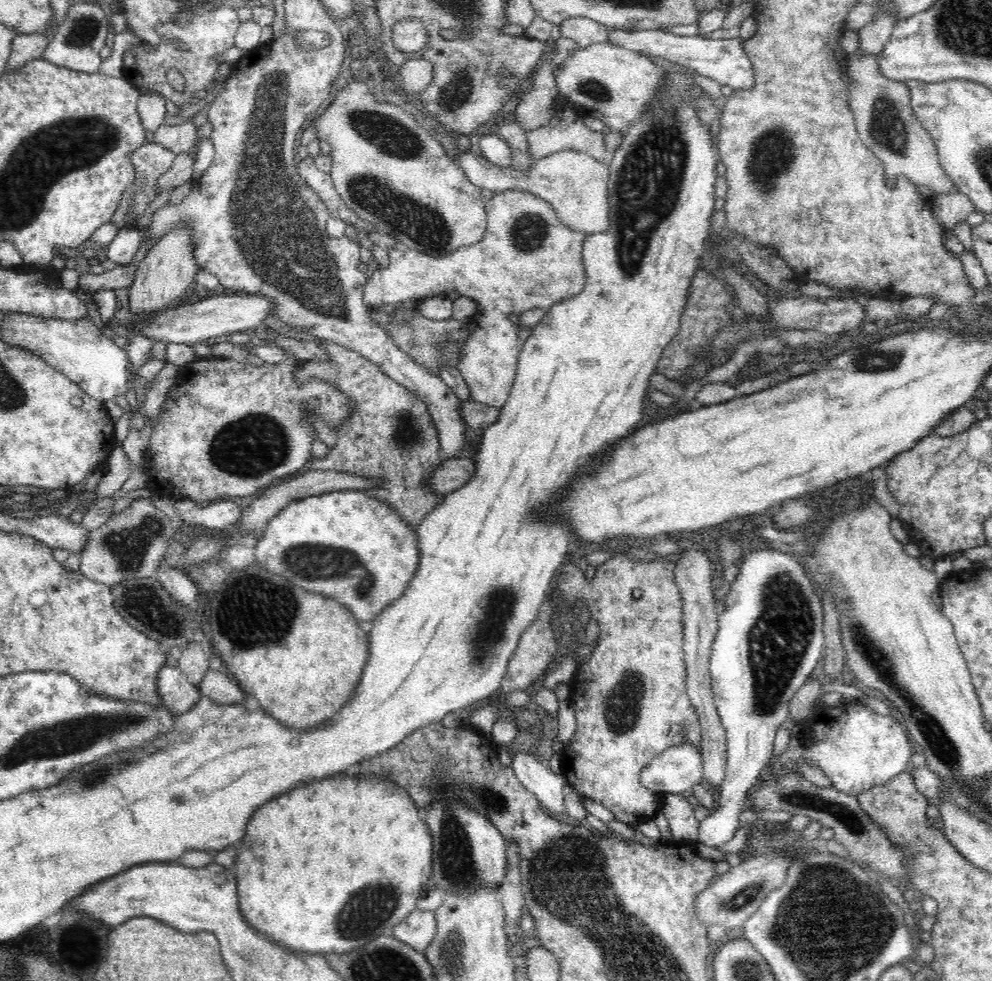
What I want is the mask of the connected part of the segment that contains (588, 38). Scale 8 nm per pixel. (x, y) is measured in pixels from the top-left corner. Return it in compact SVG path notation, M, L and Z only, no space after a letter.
M572 18L566 20L559 26L562 36L567 39L576 41L578 47L588 48L590 44L598 44L607 40L610 30L604 25L595 21L590 21L588 18Z

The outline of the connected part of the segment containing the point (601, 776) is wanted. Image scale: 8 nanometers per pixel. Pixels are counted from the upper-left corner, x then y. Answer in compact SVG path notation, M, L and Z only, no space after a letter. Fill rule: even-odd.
M619 552L596 568L590 580L573 561L566 560L557 581L564 602L572 604L585 600L590 619L599 622L600 631L589 661L576 669L569 684L569 698L574 703L577 726L573 741L561 753L564 775L584 798L602 804L616 820L628 825L654 821L664 802L658 791L642 785L640 772L669 746L691 741L698 747L702 742L699 714L686 688L683 604L680 589L674 581L674 570L674 562L664 562L663 559L643 562ZM634 588L641 590L639 599L632 595Z

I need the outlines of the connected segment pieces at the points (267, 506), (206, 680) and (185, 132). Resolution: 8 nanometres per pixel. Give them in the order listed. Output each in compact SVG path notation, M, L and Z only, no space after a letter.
M309 470L304 474L299 475L289 481L279 481L274 485L268 487L268 489L263 492L263 494L252 501L250 506L244 508L242 517L239 518L239 530L241 532L258 532L262 530L267 525L267 522L274 518L282 509L286 508L288 504L293 501L322 495L325 493L332 493L335 491L365 491L366 488L378 488L383 480L381 478L374 478L370 480L369 478L362 478L357 474L350 474L349 472L338 472L336 470Z
M209 667L198 687L201 694L208 696L218 705L234 705L246 695L225 669L218 671Z
M193 121L180 125L161 124L153 134L153 142L178 154L197 154L196 127Z

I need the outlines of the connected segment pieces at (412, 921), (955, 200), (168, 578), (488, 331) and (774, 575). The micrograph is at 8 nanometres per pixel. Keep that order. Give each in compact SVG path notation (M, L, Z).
M415 909L393 928L393 936L424 953L437 933L437 920L430 910Z
M956 188L949 193L935 194L931 201L932 215L940 223L940 227L952 230L957 222L966 220L972 212L976 212L974 203Z
M159 566L155 576L162 583L167 594L178 604L185 604L185 606L194 608L194 604L198 602L198 588L184 571Z
M502 191L484 203L486 203L486 230L480 242L462 247L458 252L451 252L442 258L434 258L403 246L388 249L389 265L387 268L379 267L369 273L363 290L363 301L370 309L375 309L384 304L398 306L404 304L406 300L419 302L422 298L430 296L446 297L454 292L475 300L476 315L466 322L470 334L461 348L462 356L457 370L470 388L471 402L501 409L506 402L509 402L524 344L518 337L521 328L510 320L510 316L514 314L519 317L520 314L534 308L546 311L554 304L582 292L586 284L582 254L586 234L564 225L550 203L526 191Z
M773 545L749 552L738 566L739 571L736 579L731 583L728 593L724 596L723 606L721 606L721 611L719 613L718 632L715 637L715 642L712 645L709 662L710 682L712 685L712 693L714 693L714 701L716 701L716 709L718 709L718 717L720 717L724 729L726 729L726 776L724 776L724 780L720 785L720 799L718 800L718 806L710 811L710 814L700 823L700 828L698 828L700 842L709 847L724 846L729 840L732 840L732 837L738 832L738 828L740 828L740 814L742 814L742 808L748 804L748 794L750 794L750 790L752 790L752 787L756 784L756 780L760 778L760 772L766 768L766 764L770 761L774 736L776 736L778 728L780 728L782 722L788 718L790 699L796 694L796 691L808 681L810 673L816 668L818 660L822 658L825 643L825 635L822 629L822 626L824 626L822 599L818 591L816 591L816 587L812 584L812 579L810 579L806 571L804 571L802 563L794 556L779 550L777 545Z

